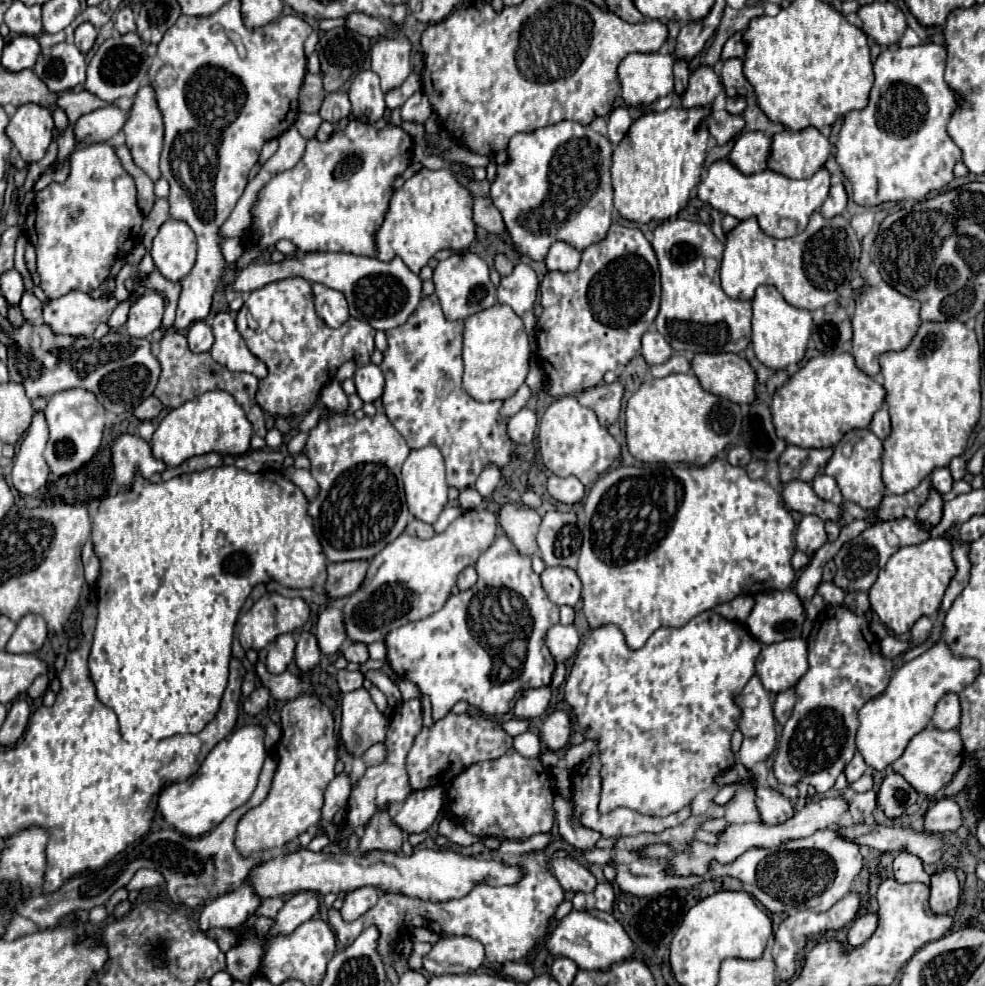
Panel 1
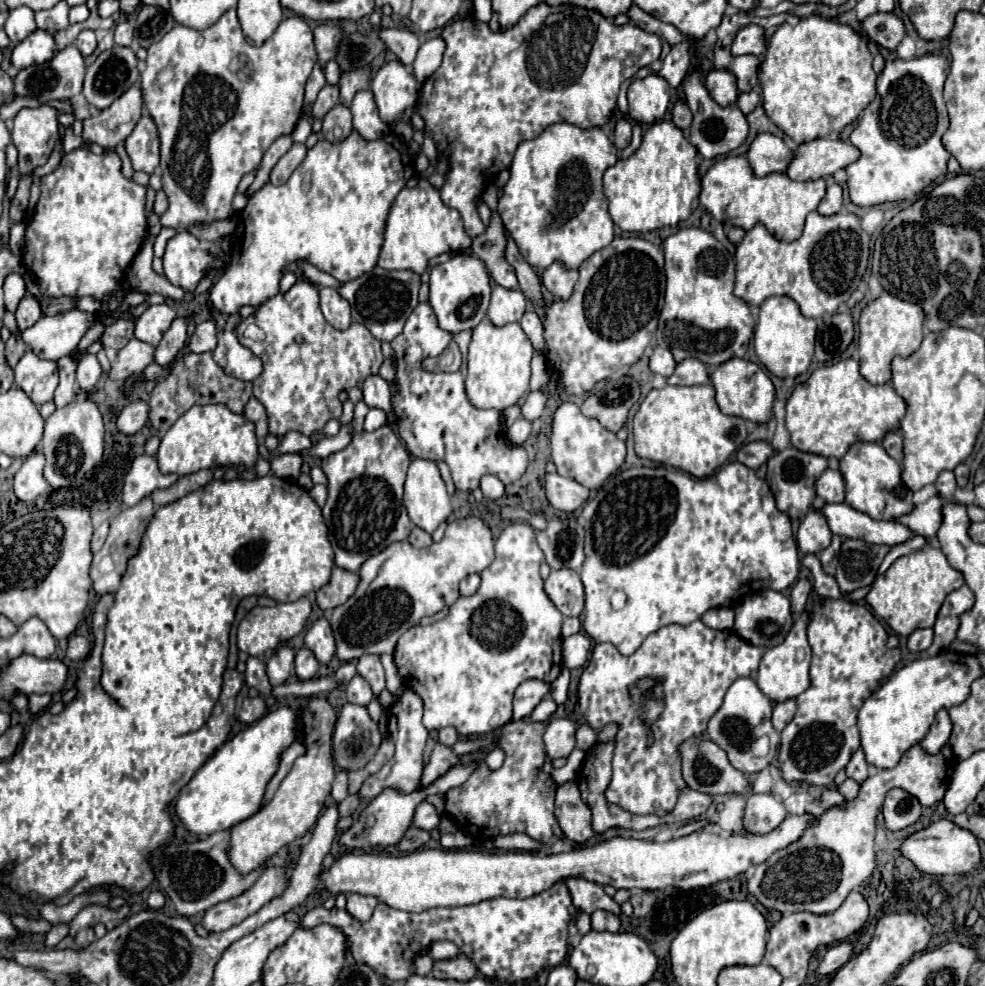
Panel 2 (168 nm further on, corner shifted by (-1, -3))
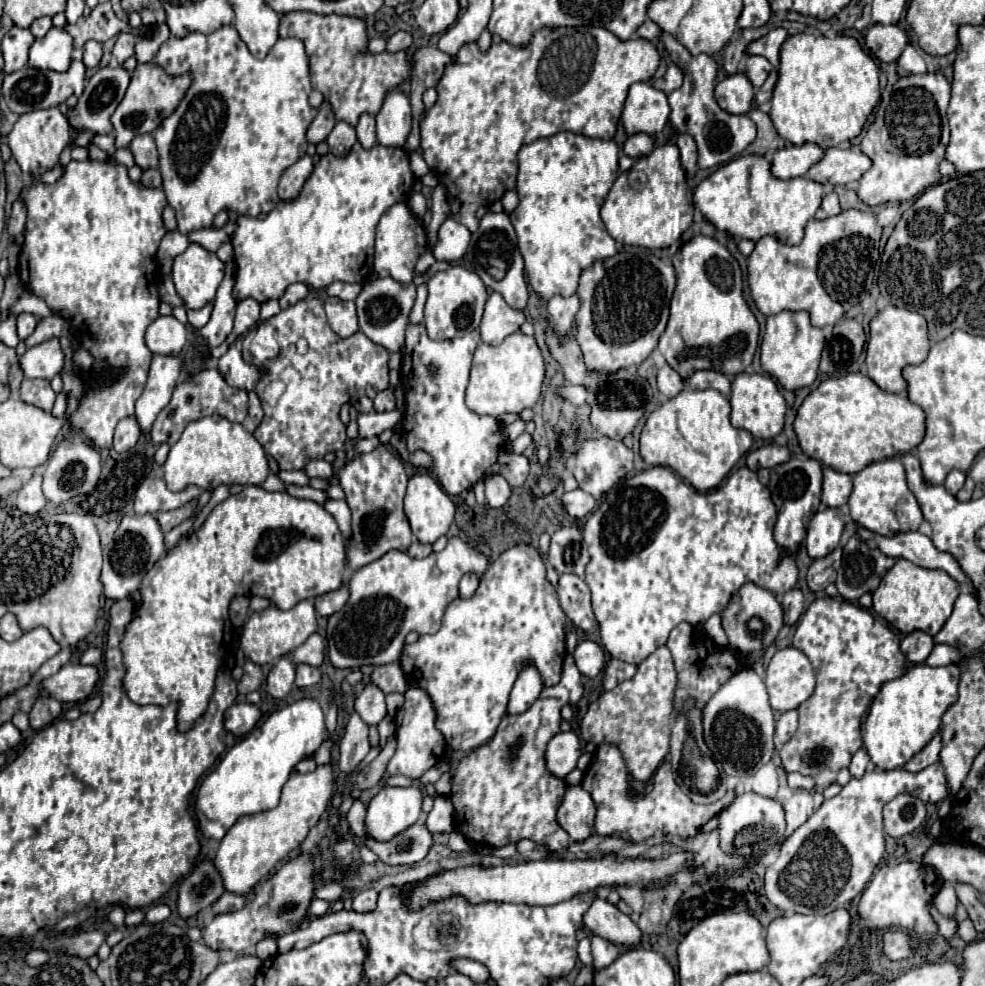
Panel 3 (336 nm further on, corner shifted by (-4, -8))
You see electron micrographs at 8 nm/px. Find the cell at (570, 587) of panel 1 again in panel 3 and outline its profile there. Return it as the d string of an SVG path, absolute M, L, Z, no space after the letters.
M561 574L557 596L563 612L577 628L581 628L585 634L593 634L597 630L597 620L591 610L591 592L579 576Z

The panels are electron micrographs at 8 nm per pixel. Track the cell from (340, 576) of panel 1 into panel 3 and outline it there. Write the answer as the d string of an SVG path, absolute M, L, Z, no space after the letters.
M341 586L339 590L333 590L333 592L327 592L327 594L321 594L315 598L315 610L321 614L321 616L331 616L335 612L339 612L345 602L347 602L349 594L347 594L347 586Z

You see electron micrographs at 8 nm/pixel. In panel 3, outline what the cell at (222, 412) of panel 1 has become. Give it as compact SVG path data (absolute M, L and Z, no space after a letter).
M207 416L191 422L181 438L171 446L167 462L163 464L167 488L173 492L185 490L189 484L195 484L203 490L215 490L221 484L263 484L269 476L267 456L261 444L249 434L241 424L229 422L221 416Z

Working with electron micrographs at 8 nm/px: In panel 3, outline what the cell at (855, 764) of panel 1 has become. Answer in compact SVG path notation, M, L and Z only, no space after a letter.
M859 748L859 750L853 754L853 760L851 760L851 764L849 764L851 776L861 778L863 772L865 772L865 768L867 768L867 764L869 764L869 754L867 754L865 748Z

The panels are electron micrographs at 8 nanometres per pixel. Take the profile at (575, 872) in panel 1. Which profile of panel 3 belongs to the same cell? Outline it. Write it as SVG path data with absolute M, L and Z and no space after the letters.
M597 898L591 904L587 914L583 916L583 922L595 936L601 936L611 944L621 944L627 948L641 944L643 934L637 924L605 898Z

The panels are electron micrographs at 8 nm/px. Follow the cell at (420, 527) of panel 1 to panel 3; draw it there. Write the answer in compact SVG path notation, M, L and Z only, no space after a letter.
M413 540L413 544L409 546L407 554L409 554L409 556L413 556L413 558L425 558L425 556L429 556L429 554L431 554L431 544L421 544L421 542Z

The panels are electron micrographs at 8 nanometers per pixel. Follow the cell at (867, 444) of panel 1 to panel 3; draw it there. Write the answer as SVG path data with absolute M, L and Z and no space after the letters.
M899 458L869 464L865 470L853 476L853 494L849 498L849 510L851 510L851 518L861 528L871 530L873 534L879 534L879 536L889 536L889 538L899 532L919 530L923 522L921 508L913 492L907 488L905 468Z

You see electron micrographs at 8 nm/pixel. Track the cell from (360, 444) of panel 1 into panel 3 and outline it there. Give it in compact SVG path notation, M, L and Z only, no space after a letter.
M381 444L373 452L361 454L355 460L347 462L339 470L337 478L353 512L353 538L347 540L347 566L351 570L359 570L393 548L407 552L413 534L403 512L407 472L399 456Z

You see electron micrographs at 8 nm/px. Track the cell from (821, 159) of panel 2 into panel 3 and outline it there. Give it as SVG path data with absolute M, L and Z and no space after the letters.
M829 148L823 160L811 166L809 178L819 184L825 182L849 184L849 182L857 182L869 168L871 168L871 160L863 152Z

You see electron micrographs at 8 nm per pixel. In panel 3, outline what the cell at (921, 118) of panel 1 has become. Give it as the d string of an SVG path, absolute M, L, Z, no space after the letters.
M941 72L907 76L893 86L885 114L875 116L875 122L861 142L861 150L873 160L871 170L863 174L857 190L867 206L905 202L925 188L939 184L939 162L945 158L945 148L949 144L949 92L951 84Z

